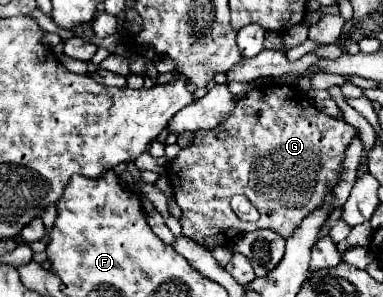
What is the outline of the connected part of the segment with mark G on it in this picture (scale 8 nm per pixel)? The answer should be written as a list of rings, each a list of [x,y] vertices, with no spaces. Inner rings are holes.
[[[283,84],[251,90],[237,102],[233,116],[229,116],[221,128],[197,130],[195,140],[181,148],[177,158],[169,162],[167,174],[173,186],[173,198],[183,210],[179,220],[183,234],[205,248],[227,246],[237,234],[253,232],[257,228],[271,228],[287,238],[289,232],[293,232],[293,228],[301,222],[301,216],[305,216],[305,212],[313,212],[313,208],[321,204],[321,196],[325,196],[325,192],[339,182],[343,152],[353,134],[353,126],[317,110],[309,102],[307,94],[297,86]],[[235,194],[245,194],[257,206],[261,214],[257,222],[243,222],[237,218],[229,204]]]

